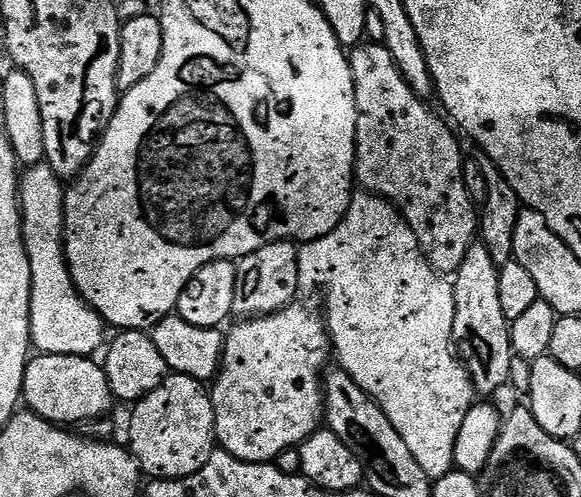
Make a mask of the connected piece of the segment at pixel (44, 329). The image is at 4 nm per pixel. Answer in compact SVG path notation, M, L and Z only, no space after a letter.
M47 162L27 168L19 176L18 194L20 197L20 221L24 228L24 248L30 261L30 333L32 347L45 355L87 355L95 356L96 350L106 343L104 331L106 324L103 317L92 308L78 293L68 268L68 259L64 256L64 193L66 187L54 169Z

